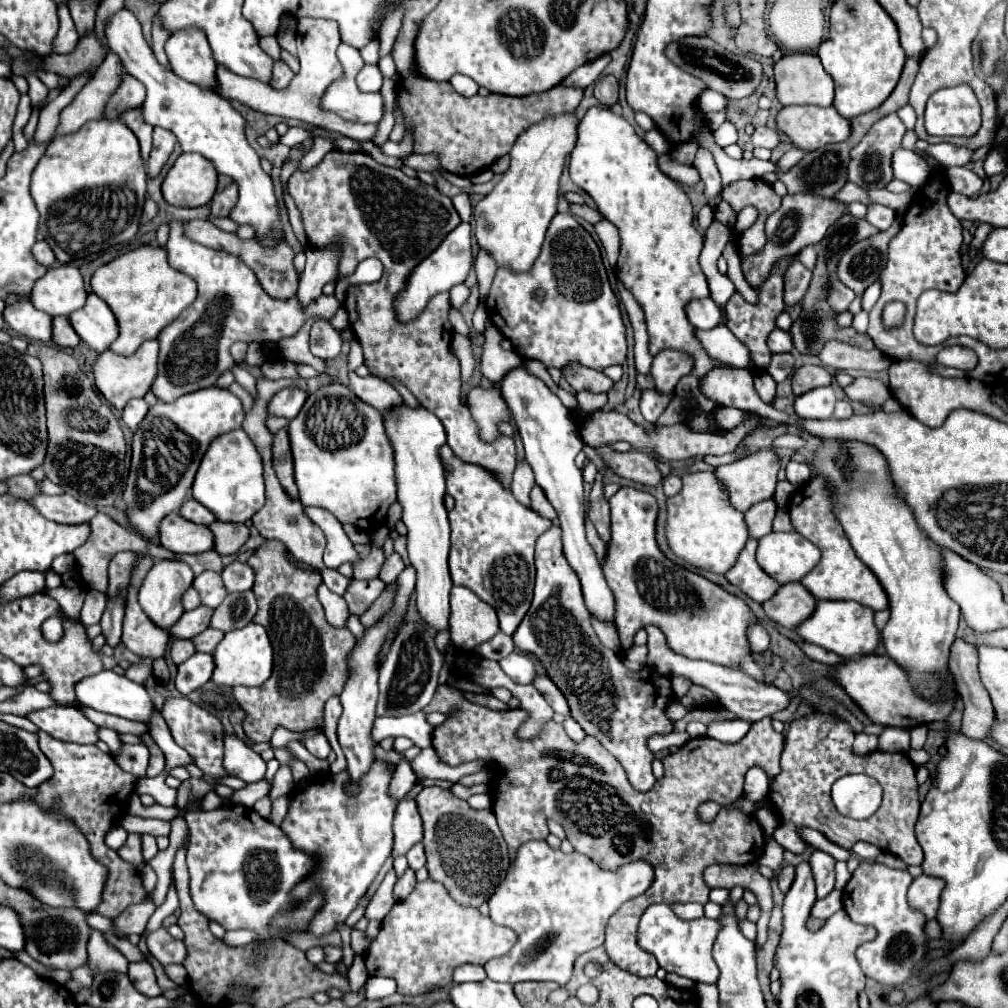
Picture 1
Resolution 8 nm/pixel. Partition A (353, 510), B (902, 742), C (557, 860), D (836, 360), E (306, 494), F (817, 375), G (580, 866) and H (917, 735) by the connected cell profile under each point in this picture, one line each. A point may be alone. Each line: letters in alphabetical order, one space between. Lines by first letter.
A E
B
C G
D
F
H

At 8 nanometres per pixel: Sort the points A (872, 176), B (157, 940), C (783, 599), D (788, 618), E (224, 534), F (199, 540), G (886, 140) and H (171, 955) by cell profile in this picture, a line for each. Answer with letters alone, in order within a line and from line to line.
A G
B H
C D
E
F

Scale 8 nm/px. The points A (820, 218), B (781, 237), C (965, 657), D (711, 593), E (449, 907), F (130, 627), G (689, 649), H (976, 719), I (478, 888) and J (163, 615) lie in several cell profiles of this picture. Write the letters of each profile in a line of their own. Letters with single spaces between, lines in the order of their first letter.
A B
C H
D G
E
F
I
J

